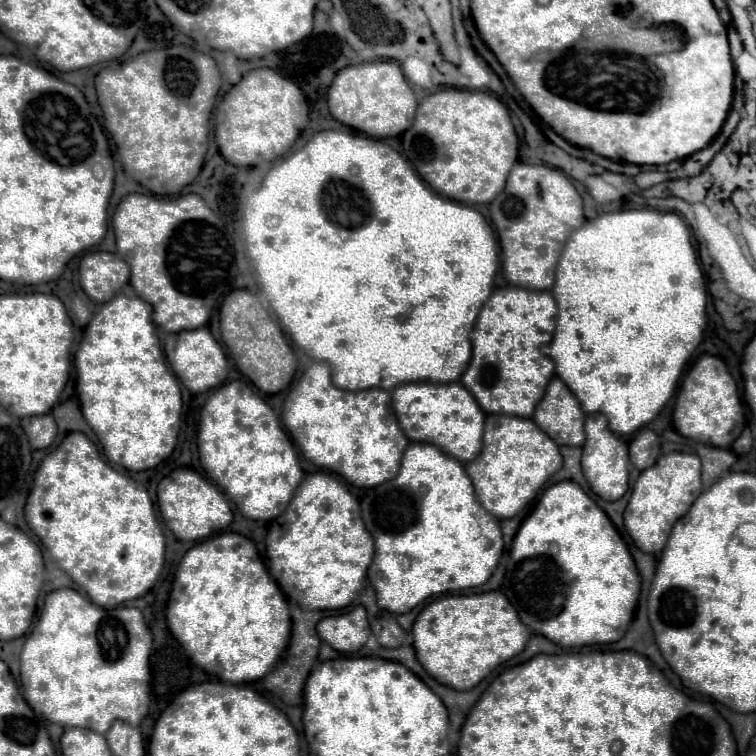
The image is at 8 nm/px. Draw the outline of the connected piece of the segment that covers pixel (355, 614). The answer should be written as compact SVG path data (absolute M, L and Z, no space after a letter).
M354 607L348 613L326 617L316 625L316 631L336 651L344 651L344 653L358 651L370 635L366 609Z

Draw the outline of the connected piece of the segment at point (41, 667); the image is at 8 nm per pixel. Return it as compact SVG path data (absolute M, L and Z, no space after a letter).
M56 589L52 593L46 595L44 599L44 607L40 613L40 619L36 623L36 627L32 629L30 637L26 639L24 647L22 647L22 655L20 655L20 681L22 681L22 693L24 699L30 703L30 707L46 717L52 723L60 723L64 727L82 727L82 729L92 729L96 733L106 733L112 725L114 719L126 721L128 725L136 727L142 717L148 713L148 679L150 679L150 669L148 669L148 661L150 661L150 649L152 649L152 633L148 629L148 625L142 619L142 613L136 607L116 607L116 609L104 609L92 601L88 601L86 597L82 597L78 591L74 589Z

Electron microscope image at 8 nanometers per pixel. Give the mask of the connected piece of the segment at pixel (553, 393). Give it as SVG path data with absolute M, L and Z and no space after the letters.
M560 377L550 381L532 421L558 445L580 447L584 443L584 411Z

